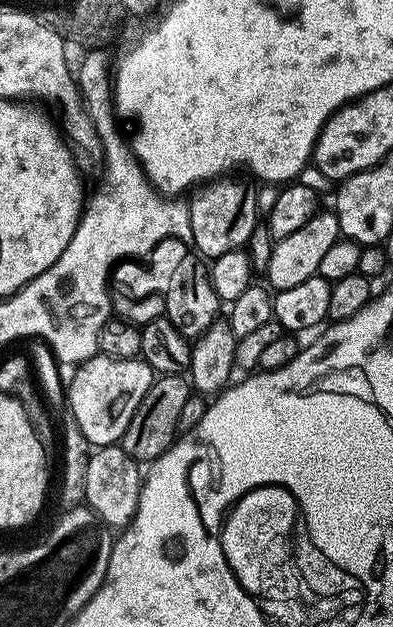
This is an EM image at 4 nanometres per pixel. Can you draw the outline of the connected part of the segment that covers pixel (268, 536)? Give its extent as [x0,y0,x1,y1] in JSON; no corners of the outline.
[220,484,315,610]

